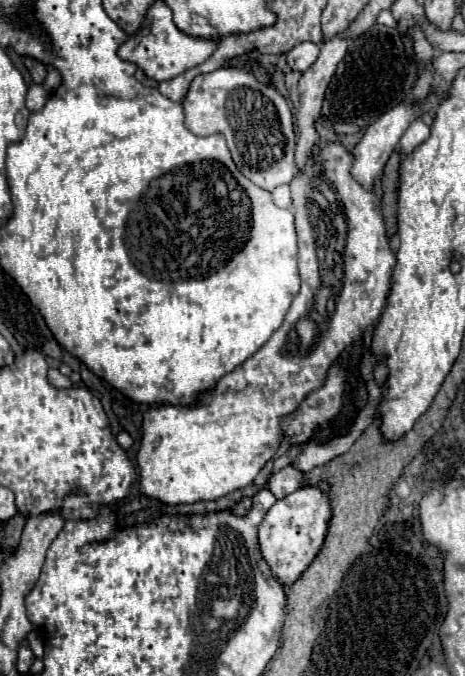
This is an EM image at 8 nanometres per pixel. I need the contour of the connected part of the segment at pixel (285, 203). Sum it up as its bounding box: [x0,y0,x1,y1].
[273,186,291,208]

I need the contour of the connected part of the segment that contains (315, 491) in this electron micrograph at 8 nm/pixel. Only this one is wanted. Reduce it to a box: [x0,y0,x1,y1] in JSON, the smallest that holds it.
[259,486,331,586]

